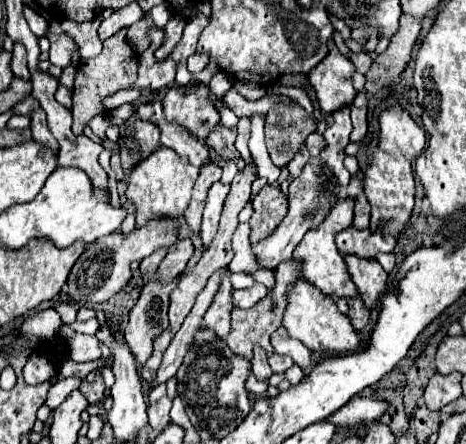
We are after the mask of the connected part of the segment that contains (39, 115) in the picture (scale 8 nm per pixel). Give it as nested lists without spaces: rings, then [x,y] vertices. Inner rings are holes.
[[[33,109],[31,115],[29,115],[29,119],[31,119],[31,133],[33,133],[33,139],[39,141],[39,143],[43,143],[43,145],[47,145],[49,149],[53,149],[53,151],[57,153],[59,147],[57,147],[55,137],[51,135],[51,131],[49,131],[49,127],[47,127],[45,111],[43,111],[43,109]]]

